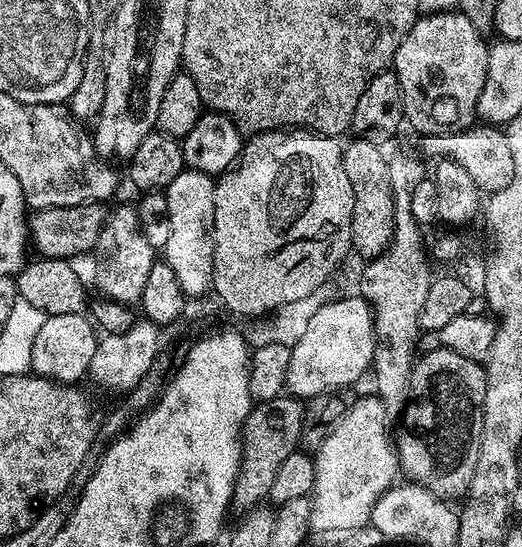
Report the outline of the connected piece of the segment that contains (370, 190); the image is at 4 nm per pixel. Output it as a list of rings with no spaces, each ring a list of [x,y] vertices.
[[[364,138],[352,140],[349,146],[343,147],[344,151],[344,171],[346,177],[350,179],[350,188],[354,188],[354,216],[350,224],[352,233],[352,250],[360,253],[364,260],[371,260],[384,254],[388,250],[389,244],[394,236],[394,192],[390,188],[390,168],[388,158],[383,154],[381,147],[374,142],[367,142]]]

